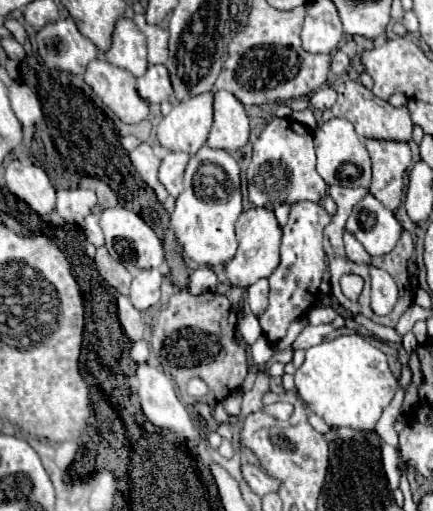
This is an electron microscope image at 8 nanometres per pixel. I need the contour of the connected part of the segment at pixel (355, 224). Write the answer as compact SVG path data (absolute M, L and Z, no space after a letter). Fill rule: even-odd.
M366 195L352 209L346 231L352 233L370 255L386 255L398 243L402 225L374 195Z

